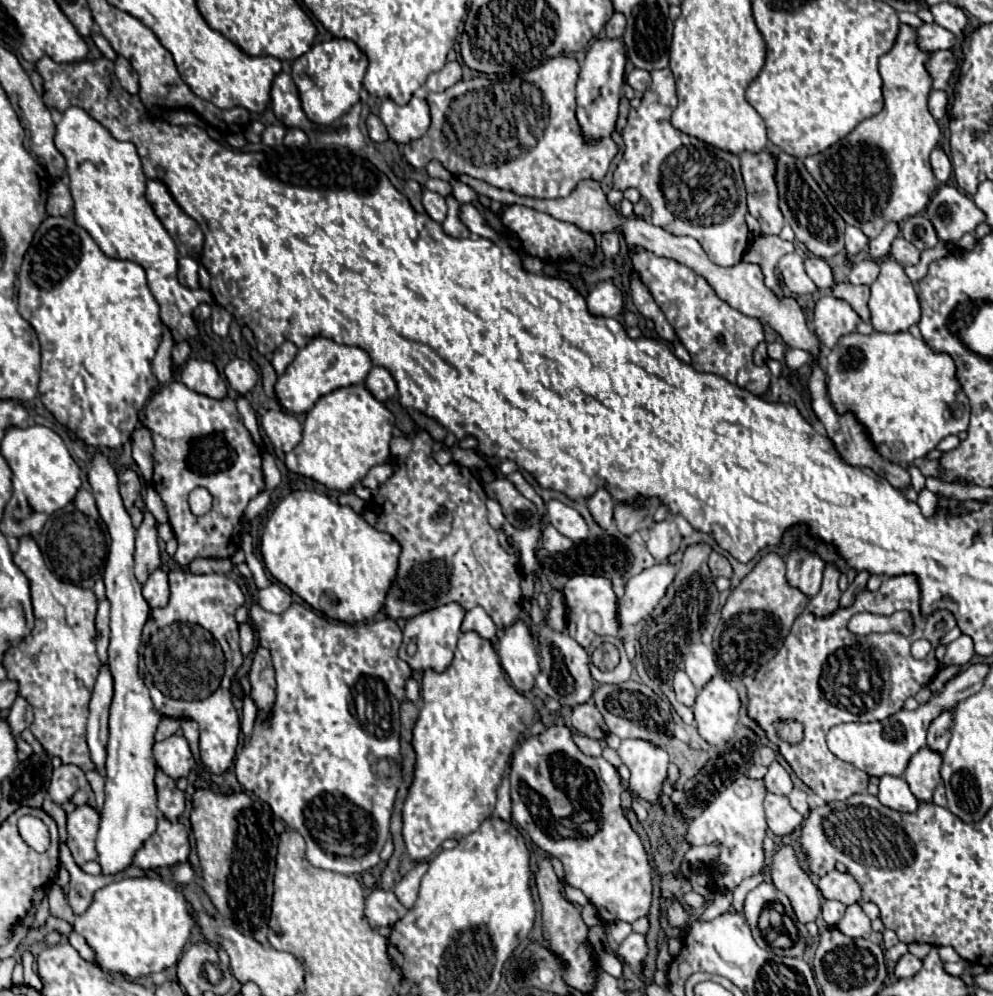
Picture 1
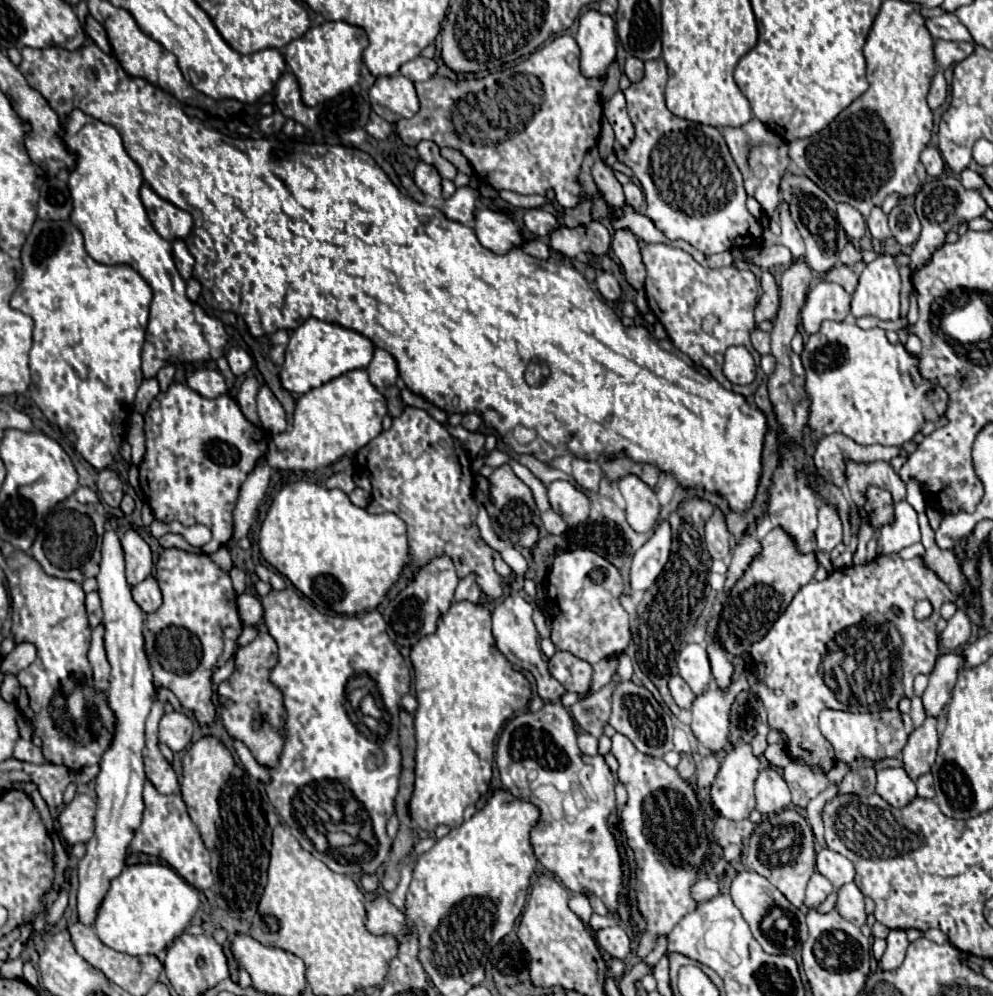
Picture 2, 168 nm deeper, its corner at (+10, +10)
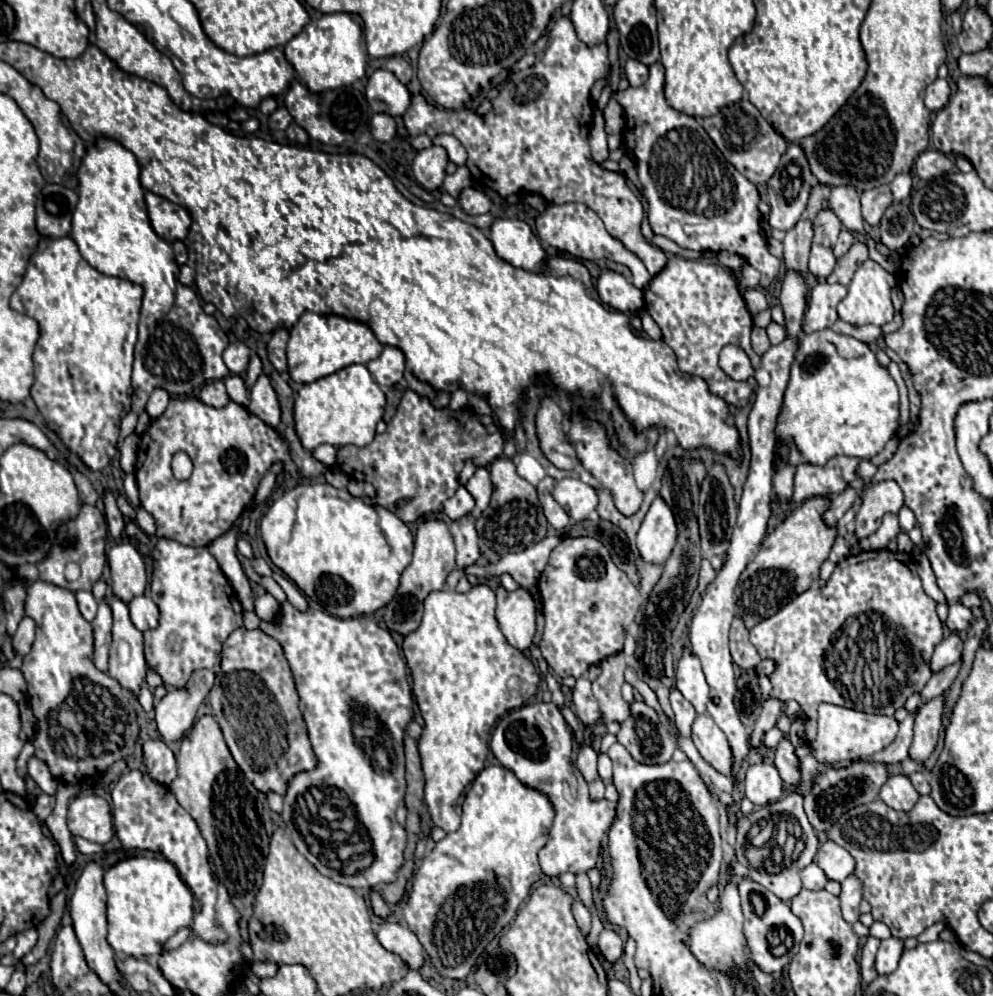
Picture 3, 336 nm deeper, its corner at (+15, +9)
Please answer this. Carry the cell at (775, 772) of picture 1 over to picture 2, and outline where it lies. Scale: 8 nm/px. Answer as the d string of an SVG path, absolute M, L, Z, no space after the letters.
M785 743L769 745L769 747L765 749L765 757L767 757L767 761L769 761L773 767L777 767L777 769L783 769L783 767L791 761L791 755L789 755Z

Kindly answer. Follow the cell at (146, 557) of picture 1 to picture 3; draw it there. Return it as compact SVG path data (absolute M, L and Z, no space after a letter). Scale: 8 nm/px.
M120 542L110 548L108 562L112 570L112 590L124 602L130 602L134 596L144 594L148 584L146 564L140 552L130 542Z

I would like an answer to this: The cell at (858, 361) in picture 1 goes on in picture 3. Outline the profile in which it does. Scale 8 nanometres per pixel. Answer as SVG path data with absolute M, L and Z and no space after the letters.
M832 328L800 334L790 382L775 428L780 442L790 448L788 456L778 457L779 460L797 467L803 462L826 464L826 460L838 454L872 458L896 434L898 420L898 386L868 344L838 334Z

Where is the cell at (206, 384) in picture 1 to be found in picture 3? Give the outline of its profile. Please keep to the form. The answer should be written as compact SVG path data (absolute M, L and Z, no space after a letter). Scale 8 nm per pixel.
M214 380L214 382L208 382L202 390L200 390L200 400L204 404L210 404L214 408L220 408L220 406L226 406L230 402L228 394L226 394L226 388L224 388L224 382L222 380Z

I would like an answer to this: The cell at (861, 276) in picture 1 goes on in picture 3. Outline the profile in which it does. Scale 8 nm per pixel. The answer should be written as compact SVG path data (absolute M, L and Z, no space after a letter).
M846 228L840 232L840 236L838 236L838 244L836 244L836 248L834 248L834 256L836 258L840 258L840 256L844 256L848 250L850 250L850 246L854 244L854 236L852 236L852 232L848 232Z

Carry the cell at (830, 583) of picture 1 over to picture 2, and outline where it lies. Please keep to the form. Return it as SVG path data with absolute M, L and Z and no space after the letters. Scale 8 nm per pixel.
M835 505L819 507L819 527L815 531L815 537L817 537L817 549L823 553L829 553L837 543L841 543L843 525Z

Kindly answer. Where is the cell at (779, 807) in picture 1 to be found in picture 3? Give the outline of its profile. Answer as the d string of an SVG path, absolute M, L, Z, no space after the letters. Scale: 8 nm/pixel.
M758 762L752 764L746 772L746 798L754 806L768 806L784 794L784 780L772 764Z

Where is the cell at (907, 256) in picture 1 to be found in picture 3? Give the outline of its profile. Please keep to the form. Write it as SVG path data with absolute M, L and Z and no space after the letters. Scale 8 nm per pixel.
M880 186L862 194L862 216L870 226L878 226L884 210L892 204L890 186Z

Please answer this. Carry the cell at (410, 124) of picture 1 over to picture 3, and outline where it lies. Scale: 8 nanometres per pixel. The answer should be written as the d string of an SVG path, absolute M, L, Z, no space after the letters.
M376 70L366 84L366 98L372 112L402 116L410 106L410 90L388 70Z

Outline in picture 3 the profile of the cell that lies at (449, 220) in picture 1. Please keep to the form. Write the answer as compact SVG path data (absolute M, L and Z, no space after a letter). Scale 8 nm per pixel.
M464 188L460 192L460 196L456 198L460 208L470 214L470 216L478 216L478 214L488 214L492 202L488 200L488 196L476 188Z

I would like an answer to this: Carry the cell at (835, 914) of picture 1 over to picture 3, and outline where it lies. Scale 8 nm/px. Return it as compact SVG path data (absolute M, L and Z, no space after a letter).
M814 862L808 864L808 866L800 872L800 878L802 878L802 884L804 884L806 890L822 890L822 888L826 886L826 882L828 882L826 874L824 874Z

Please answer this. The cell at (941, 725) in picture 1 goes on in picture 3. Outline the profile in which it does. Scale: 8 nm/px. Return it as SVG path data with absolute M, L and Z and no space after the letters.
M948 634L934 650L934 656L930 660L930 668L932 672L940 672L942 668L956 664L960 660L960 652L962 652L962 640L958 634Z

